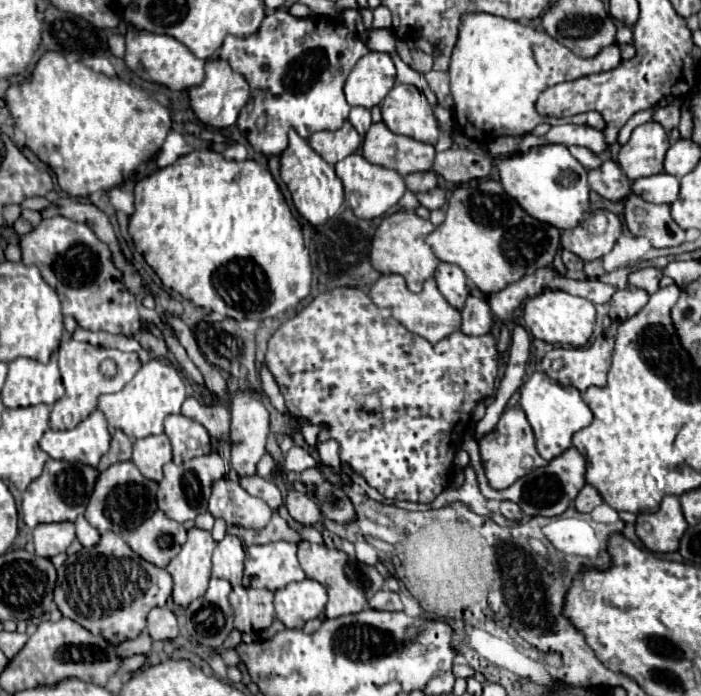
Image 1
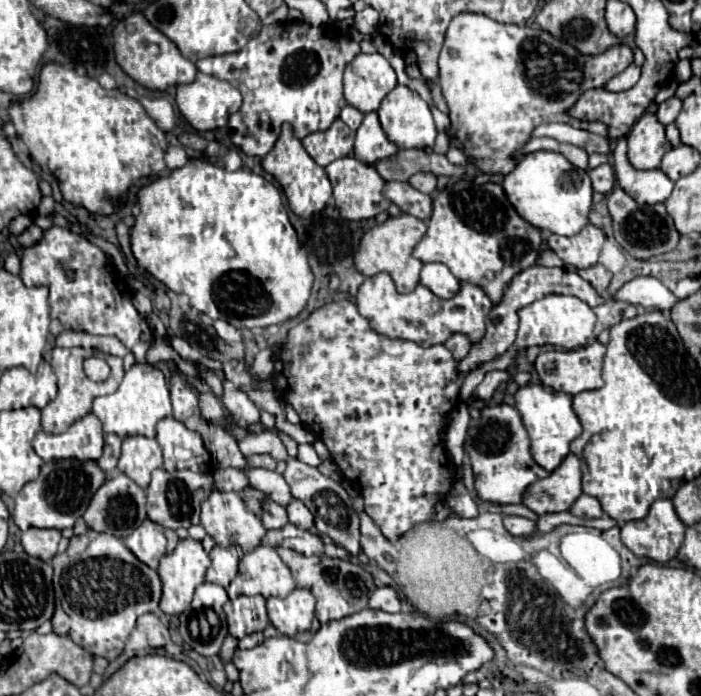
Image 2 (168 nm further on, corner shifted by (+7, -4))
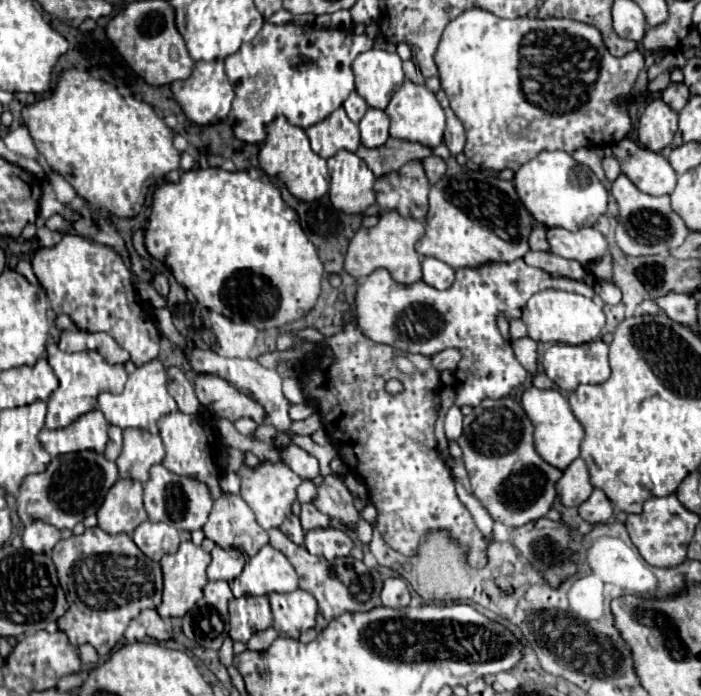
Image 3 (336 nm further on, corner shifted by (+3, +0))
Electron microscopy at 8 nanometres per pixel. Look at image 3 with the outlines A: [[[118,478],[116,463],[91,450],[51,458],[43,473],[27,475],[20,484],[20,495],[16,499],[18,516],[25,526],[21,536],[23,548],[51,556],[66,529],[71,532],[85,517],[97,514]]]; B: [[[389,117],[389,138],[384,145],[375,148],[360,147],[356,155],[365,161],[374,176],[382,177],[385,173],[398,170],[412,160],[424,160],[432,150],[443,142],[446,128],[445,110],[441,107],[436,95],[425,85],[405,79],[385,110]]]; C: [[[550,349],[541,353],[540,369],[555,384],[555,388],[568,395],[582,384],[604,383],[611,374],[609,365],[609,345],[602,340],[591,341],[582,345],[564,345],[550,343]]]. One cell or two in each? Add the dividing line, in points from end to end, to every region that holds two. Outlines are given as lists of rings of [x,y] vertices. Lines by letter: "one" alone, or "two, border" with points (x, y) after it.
A: two, border (25, 526), (39, 519), (53, 524), (63, 531)
B: two, border (389, 137), (420, 142), (431, 150)
C: one

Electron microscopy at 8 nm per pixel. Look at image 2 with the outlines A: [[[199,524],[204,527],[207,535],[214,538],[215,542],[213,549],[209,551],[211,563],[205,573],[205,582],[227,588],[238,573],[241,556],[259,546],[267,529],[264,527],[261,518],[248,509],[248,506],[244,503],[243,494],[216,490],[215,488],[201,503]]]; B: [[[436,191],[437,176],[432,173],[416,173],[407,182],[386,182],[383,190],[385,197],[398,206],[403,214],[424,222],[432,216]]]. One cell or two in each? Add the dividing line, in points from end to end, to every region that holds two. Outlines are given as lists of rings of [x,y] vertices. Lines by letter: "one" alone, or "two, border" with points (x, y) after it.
A: two, border (215, 544), (236, 544), (244, 552)
B: two, border (406, 182), (421, 192), (433, 195)

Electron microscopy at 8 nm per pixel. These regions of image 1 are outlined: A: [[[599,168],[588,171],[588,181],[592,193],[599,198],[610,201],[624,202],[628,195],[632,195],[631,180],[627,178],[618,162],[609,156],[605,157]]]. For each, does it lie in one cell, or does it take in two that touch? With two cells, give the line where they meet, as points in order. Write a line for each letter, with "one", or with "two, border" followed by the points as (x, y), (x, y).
A: one

